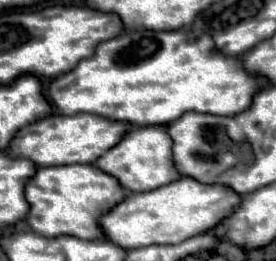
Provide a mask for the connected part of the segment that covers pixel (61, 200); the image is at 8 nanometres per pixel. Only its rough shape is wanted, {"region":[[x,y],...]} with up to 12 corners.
{"region":[[95,165],[39,167],[25,223],[55,239],[103,239],[123,199]]}

